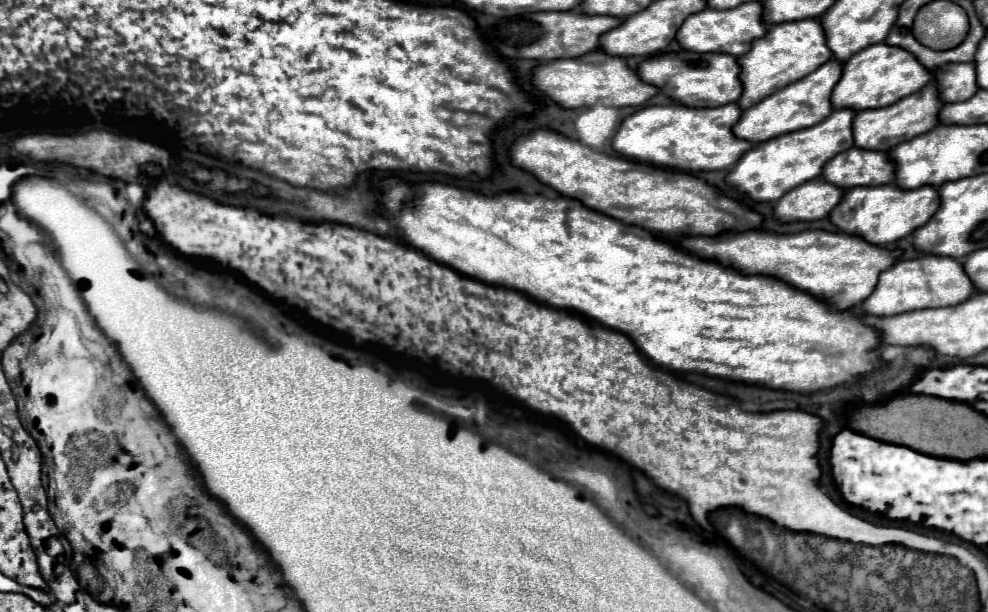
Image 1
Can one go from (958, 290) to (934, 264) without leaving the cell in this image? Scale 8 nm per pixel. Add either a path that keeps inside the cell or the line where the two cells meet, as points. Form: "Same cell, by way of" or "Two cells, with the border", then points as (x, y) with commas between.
Same cell, by way of (950, 290), (935, 287), (942, 275)

